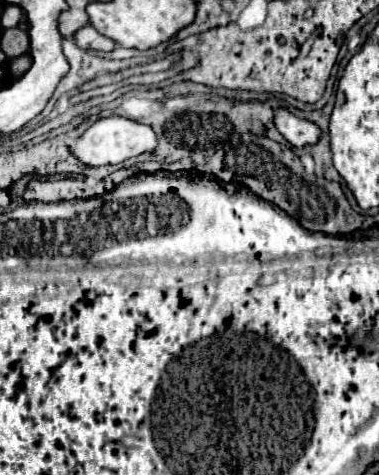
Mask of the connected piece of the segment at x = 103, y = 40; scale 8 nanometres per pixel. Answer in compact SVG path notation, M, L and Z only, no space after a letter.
M87 25L83 29L79 29L75 33L75 39L77 39L77 45L81 49L93 49L93 51L113 51L115 49L115 41L101 35L95 27Z

